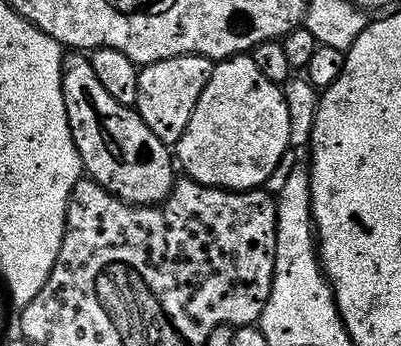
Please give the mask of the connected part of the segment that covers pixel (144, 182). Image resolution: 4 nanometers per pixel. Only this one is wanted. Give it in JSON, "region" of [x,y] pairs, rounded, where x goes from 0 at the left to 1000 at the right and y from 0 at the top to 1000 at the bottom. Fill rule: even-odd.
{"region":[[[185,147],[185,176],[160,176],[160,208],[175,220],[175,228],[155,228],[170,355],[204,451],[204,486],[219,503],[222,520],[327,592],[394,592],[411,581],[439,532],[436,468],[429,462],[426,434],[406,408],[389,402],[389,390],[379,390],[359,344],[327,306],[302,303],[289,286],[279,286],[279,275],[269,275],[259,240],[239,223],[229,182],[202,150]]]}

